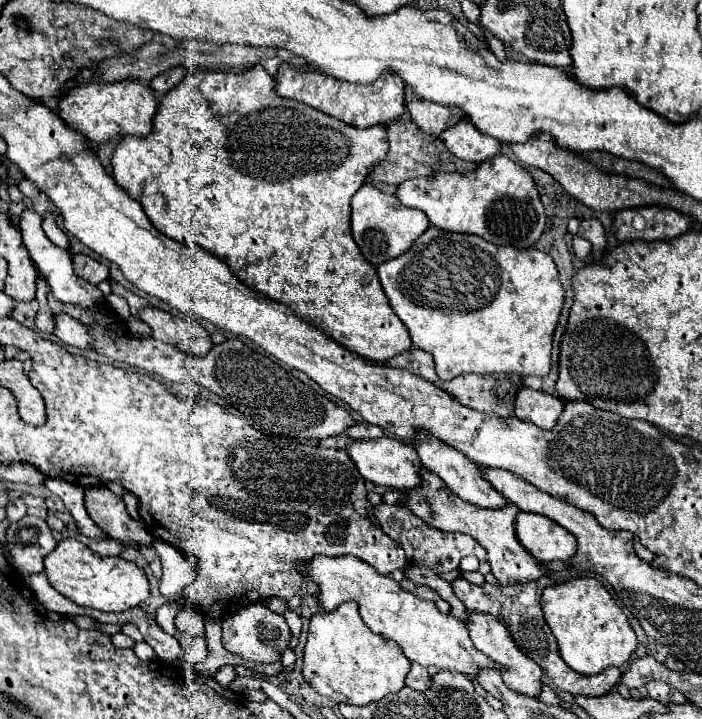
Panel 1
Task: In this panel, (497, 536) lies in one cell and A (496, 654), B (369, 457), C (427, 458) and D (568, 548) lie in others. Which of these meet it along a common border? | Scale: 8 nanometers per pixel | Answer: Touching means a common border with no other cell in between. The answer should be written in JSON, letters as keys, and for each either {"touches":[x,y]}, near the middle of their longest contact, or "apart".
{"A":"apart","B":{"touches":[420,483]},"C":{"touches":[461,497]},"D":{"touches":[520,541]}}

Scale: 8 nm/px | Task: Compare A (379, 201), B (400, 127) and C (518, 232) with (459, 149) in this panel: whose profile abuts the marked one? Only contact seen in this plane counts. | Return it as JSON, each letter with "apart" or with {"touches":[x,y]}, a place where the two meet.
{"A":"apart","B":{"touches":[455,155]},"C":{"touches":[489,159]}}

